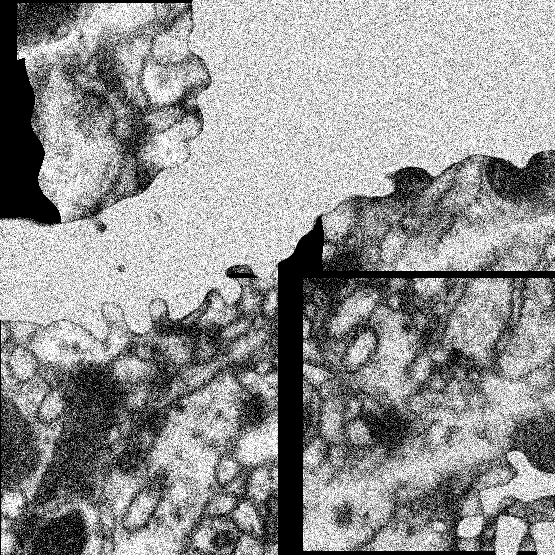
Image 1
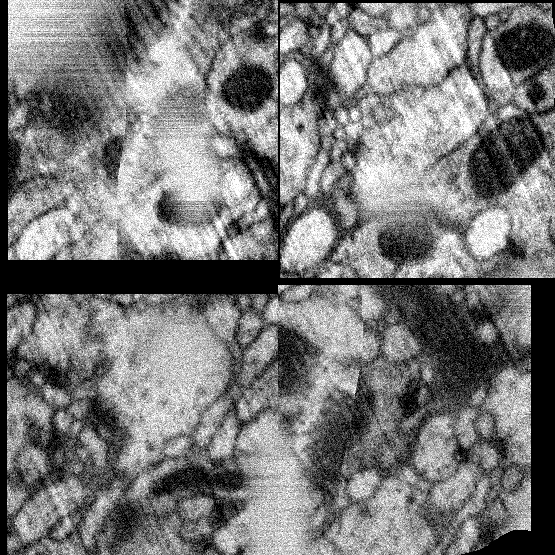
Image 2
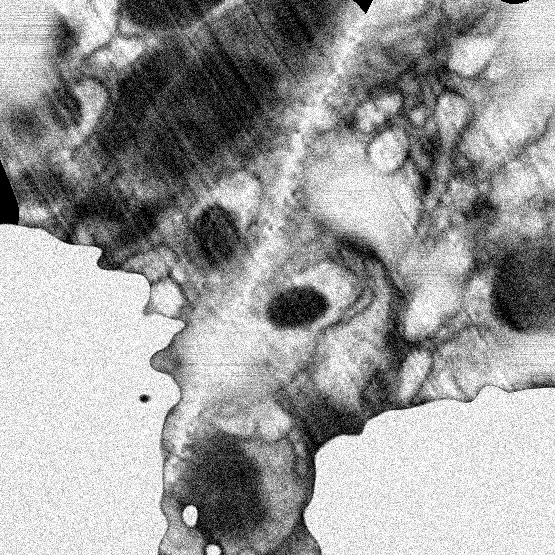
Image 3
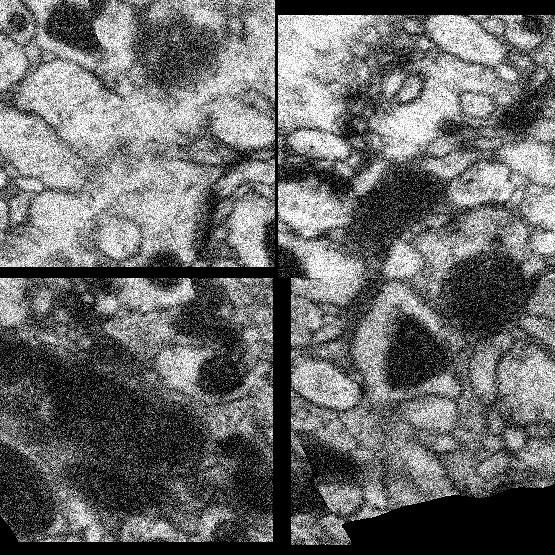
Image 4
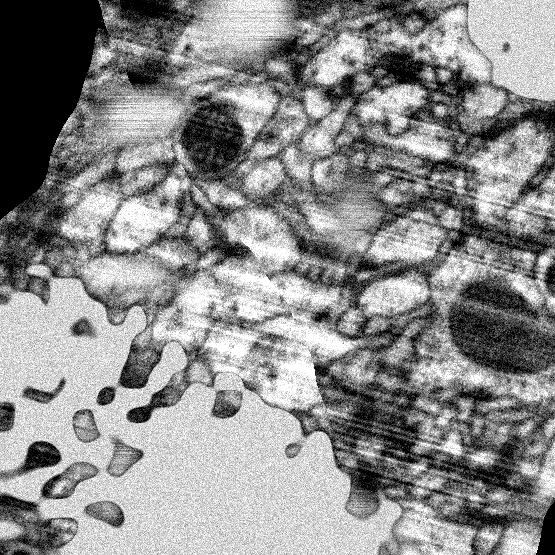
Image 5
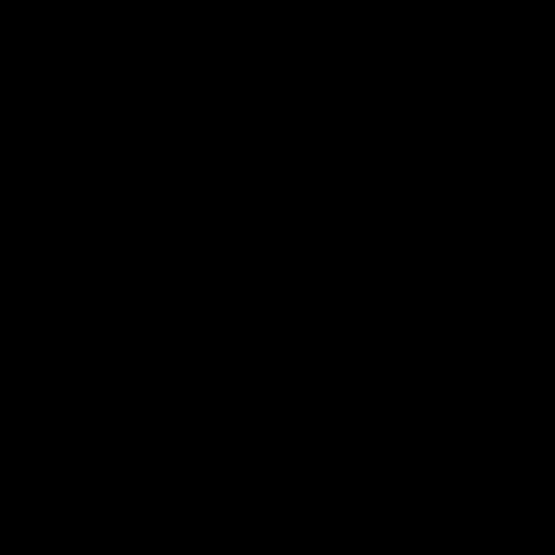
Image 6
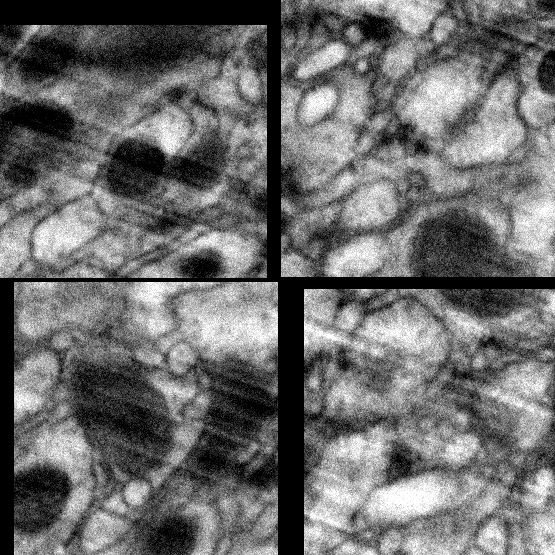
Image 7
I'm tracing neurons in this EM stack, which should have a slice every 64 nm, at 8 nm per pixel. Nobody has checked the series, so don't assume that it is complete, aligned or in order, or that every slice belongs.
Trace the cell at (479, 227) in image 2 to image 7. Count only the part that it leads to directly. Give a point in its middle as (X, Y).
(536, 220)

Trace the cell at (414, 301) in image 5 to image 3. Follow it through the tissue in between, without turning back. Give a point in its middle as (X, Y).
(426, 312)

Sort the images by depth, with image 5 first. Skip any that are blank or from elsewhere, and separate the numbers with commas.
5, 1, 7, 3, 4, 2

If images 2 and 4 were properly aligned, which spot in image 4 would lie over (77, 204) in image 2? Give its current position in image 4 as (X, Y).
(262, 367)

